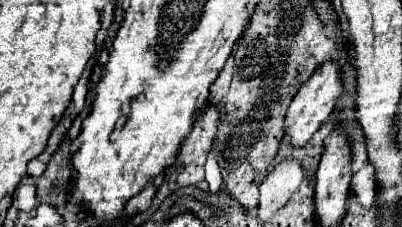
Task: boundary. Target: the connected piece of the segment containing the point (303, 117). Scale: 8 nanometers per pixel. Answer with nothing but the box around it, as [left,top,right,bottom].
[285,62,343,146]

